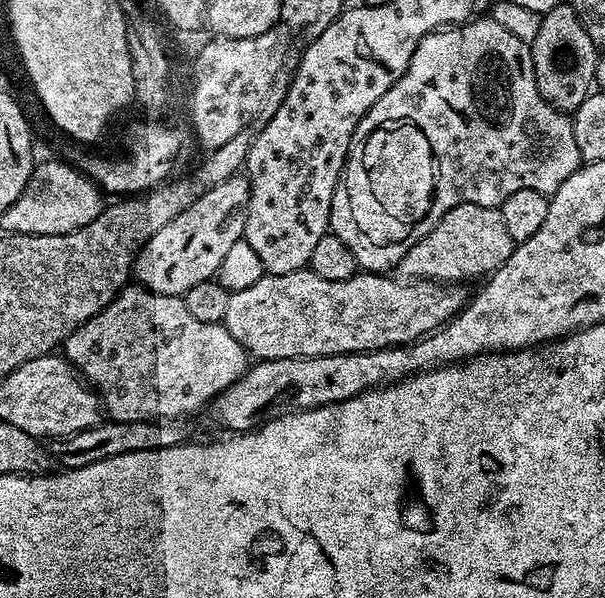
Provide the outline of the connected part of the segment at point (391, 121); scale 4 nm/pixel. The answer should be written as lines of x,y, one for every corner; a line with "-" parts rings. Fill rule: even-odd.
472,18
465,24
444,26
423,36
417,50
413,50
413,58
409,58
405,74
401,74
401,78
397,78
397,82
393,82
389,90
385,90
385,94
381,94
381,98
373,102
353,134
347,160
343,163
343,175
339,177
339,185
333,194
330,231
337,238
341,238
341,242
345,242
349,250
353,250
360,269
380,274
394,269
401,262
401,258
405,258
407,251
417,242
421,242
421,238
425,238
425,234
429,234
429,230
433,230
433,226
437,226
437,222
441,222
441,218
449,214
453,206
476,204
498,208
505,202
505,198
509,198
509,194
514,194
517,190
537,190
553,194
561,186
561,182
565,182
565,178
572,176
581,167
577,138
573,138
572,117
552,106
539,93
528,41
509,34
509,30
505,30
505,26
501,26
496,20
479,19

